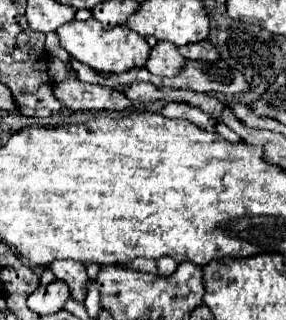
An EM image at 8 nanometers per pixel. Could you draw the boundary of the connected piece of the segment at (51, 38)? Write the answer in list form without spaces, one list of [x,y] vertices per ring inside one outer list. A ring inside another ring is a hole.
[[[50,32],[49,34],[46,34],[46,40],[45,40],[45,49],[46,52],[51,57],[58,57],[60,60],[62,60],[69,68],[71,68],[69,59],[70,55],[68,52],[63,49],[59,43],[59,38],[56,34],[56,32]]]

